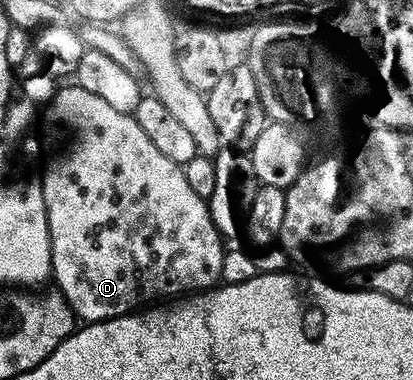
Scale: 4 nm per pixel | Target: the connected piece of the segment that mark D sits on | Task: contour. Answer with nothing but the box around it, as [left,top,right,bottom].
[41,84,226,324]

